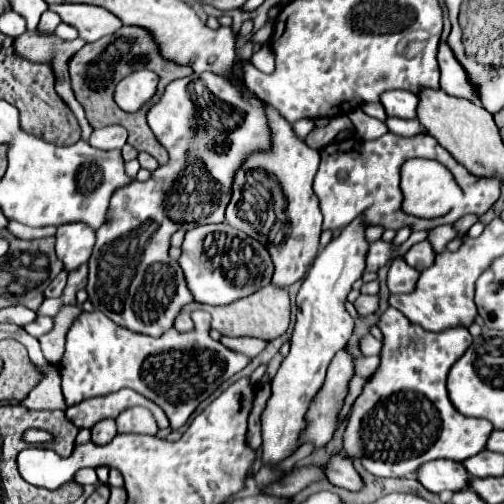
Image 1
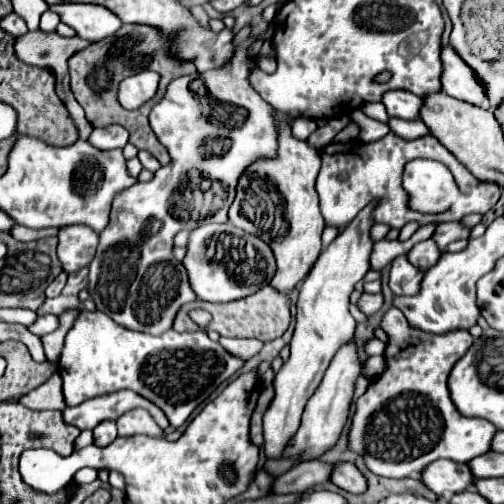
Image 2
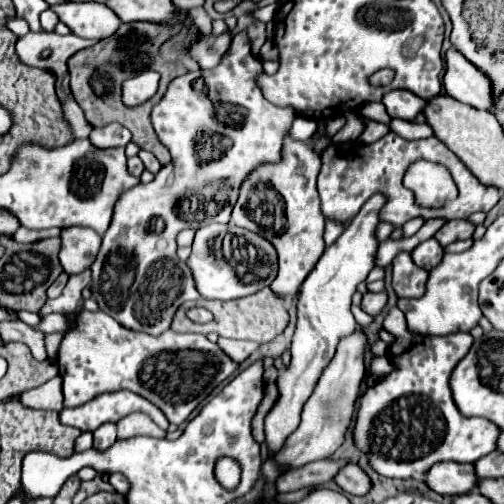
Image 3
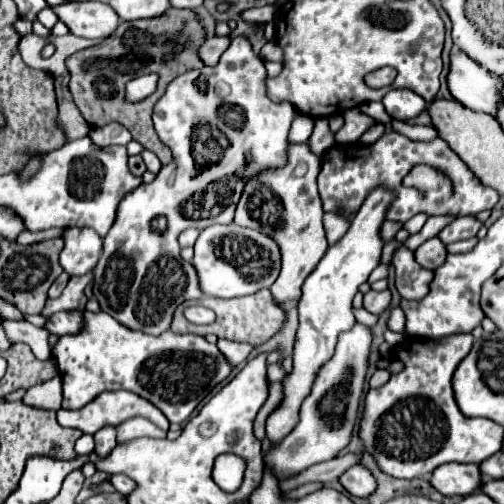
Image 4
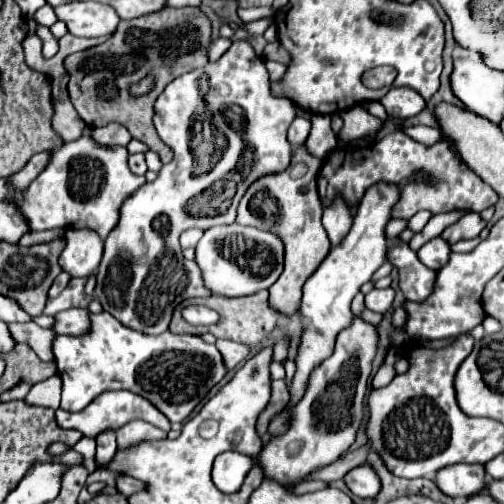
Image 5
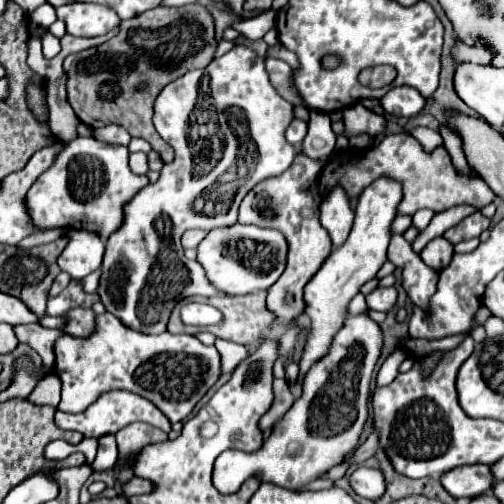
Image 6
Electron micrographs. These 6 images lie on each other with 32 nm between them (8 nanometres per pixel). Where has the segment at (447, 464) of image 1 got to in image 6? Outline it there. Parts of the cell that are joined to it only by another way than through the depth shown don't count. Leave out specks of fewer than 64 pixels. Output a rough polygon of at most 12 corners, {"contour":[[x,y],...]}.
{"contour":[[486,464],[460,466],[442,476],[456,498],[490,492],[496,478]]}

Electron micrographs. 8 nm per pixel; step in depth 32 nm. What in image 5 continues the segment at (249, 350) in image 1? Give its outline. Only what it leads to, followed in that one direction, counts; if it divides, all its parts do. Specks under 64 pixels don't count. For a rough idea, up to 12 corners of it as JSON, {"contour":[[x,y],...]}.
{"contour":[[216,340],[224,366],[226,380],[236,366],[248,358],[250,348],[232,340]]}

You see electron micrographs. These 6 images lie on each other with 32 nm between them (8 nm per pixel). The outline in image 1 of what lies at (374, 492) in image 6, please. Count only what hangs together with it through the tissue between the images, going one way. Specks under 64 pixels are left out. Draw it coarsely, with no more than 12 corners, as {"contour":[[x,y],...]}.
{"contour":[[336,456],[326,466],[334,486],[360,492],[364,480],[352,460]]}

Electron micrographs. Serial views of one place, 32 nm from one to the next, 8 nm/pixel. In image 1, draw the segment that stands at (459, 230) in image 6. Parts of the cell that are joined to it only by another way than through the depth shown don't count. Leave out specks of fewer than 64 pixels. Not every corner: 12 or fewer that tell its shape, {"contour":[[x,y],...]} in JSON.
{"contour":[[454,224],[436,226],[428,240],[434,250],[446,250],[450,240],[458,238]]}

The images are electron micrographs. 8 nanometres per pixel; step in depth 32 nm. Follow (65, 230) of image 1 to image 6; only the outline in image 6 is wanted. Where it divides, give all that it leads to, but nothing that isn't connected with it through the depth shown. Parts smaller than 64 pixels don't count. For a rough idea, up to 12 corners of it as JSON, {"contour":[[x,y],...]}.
{"contour":[[72,230],[58,258],[60,270],[80,280],[100,268],[104,242]]}

